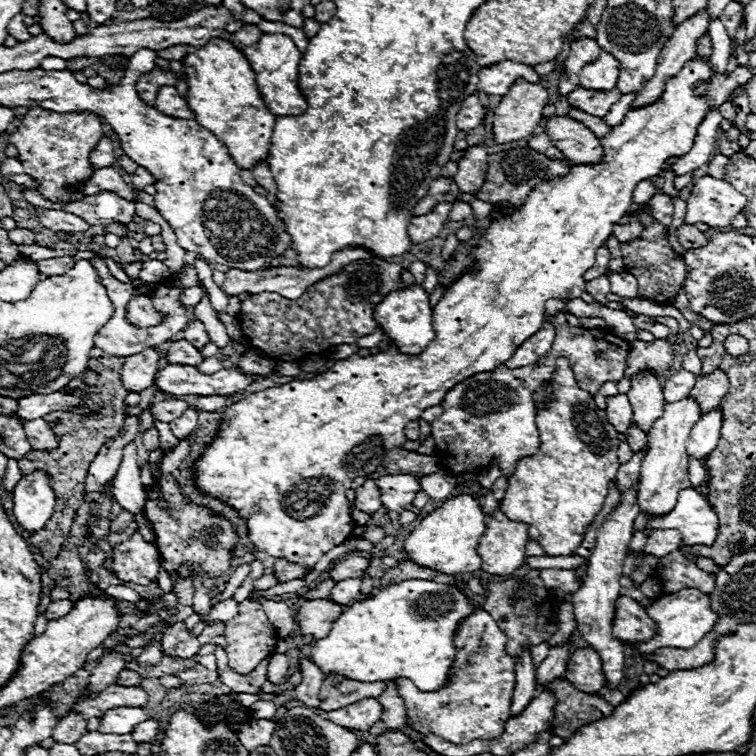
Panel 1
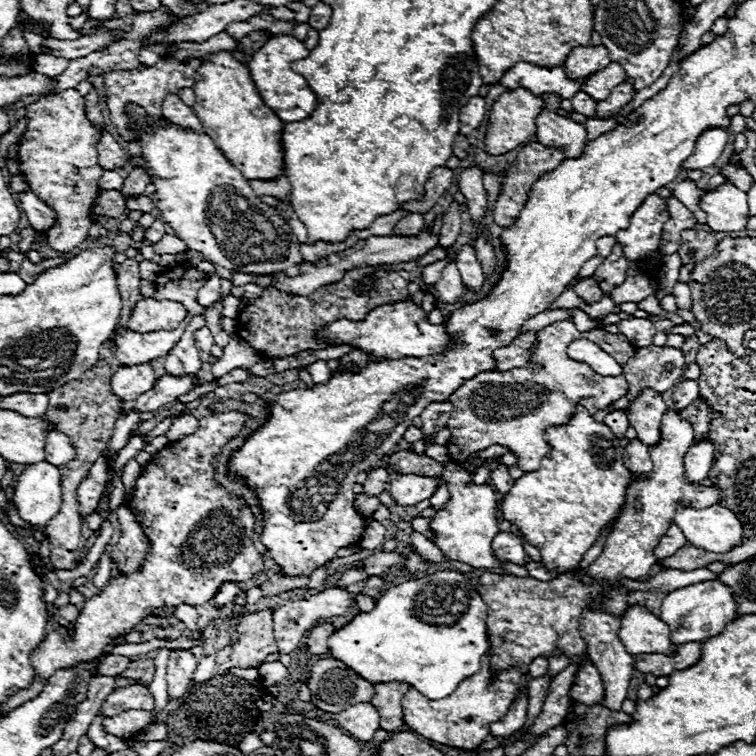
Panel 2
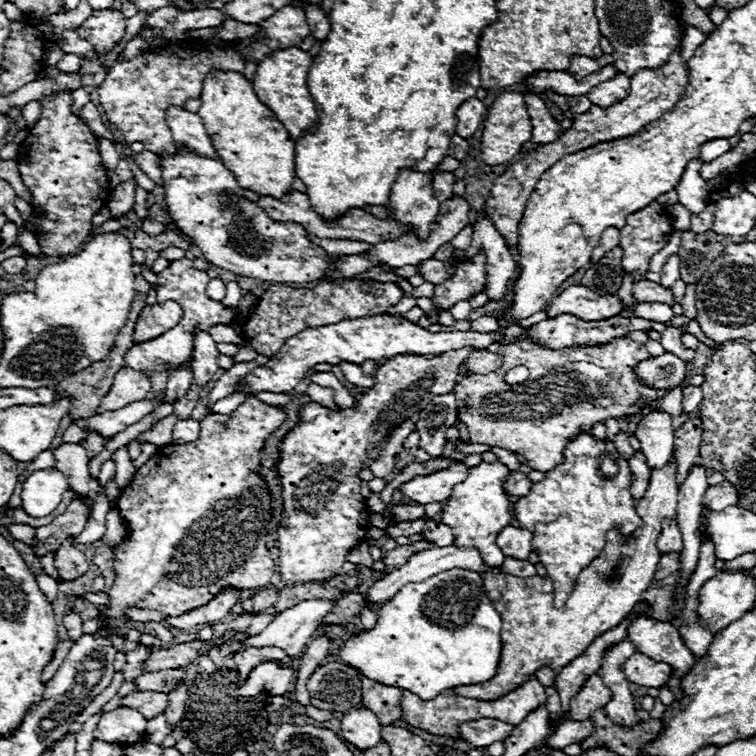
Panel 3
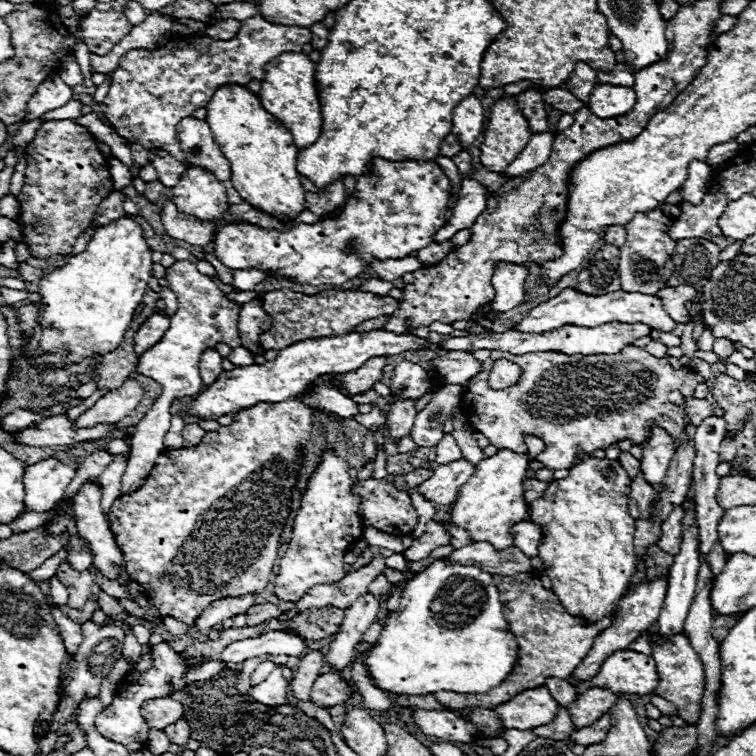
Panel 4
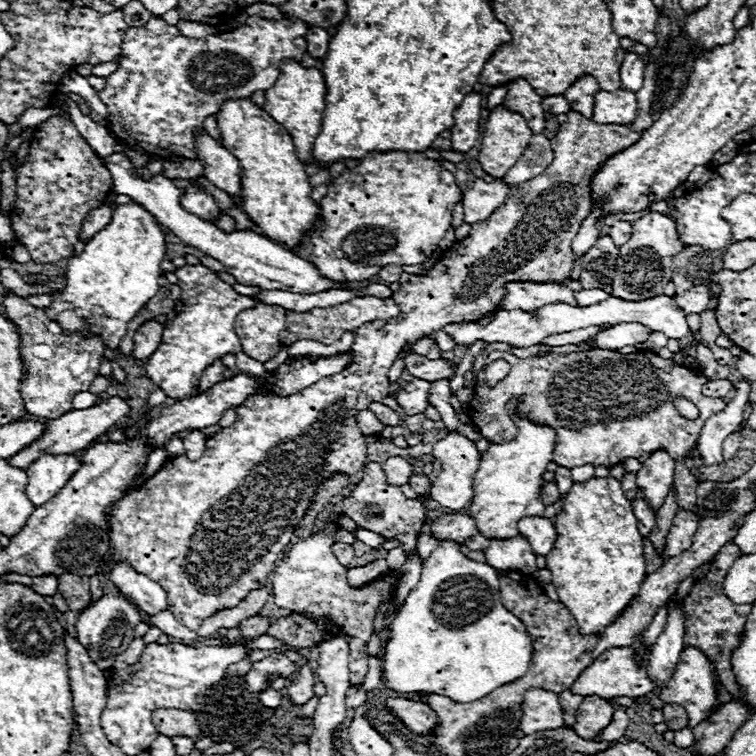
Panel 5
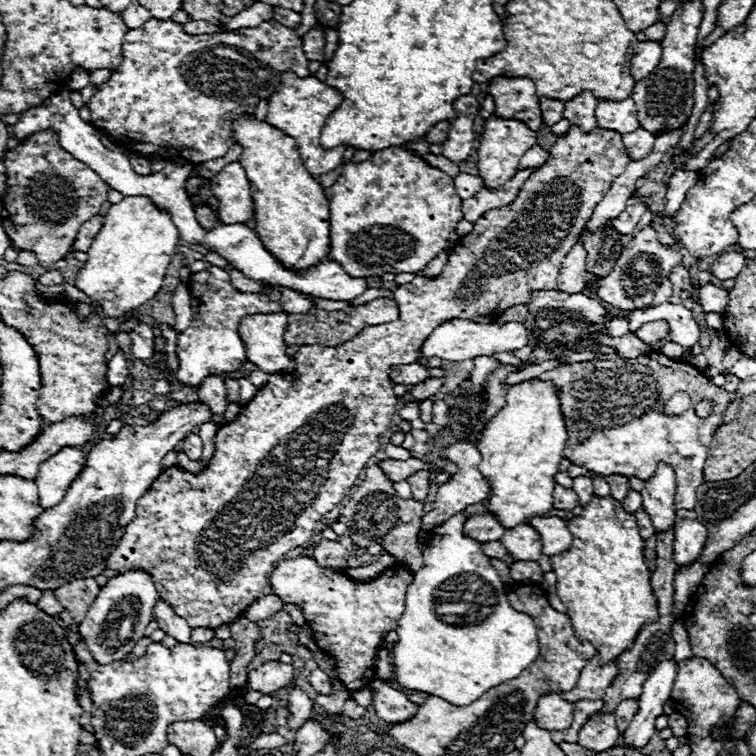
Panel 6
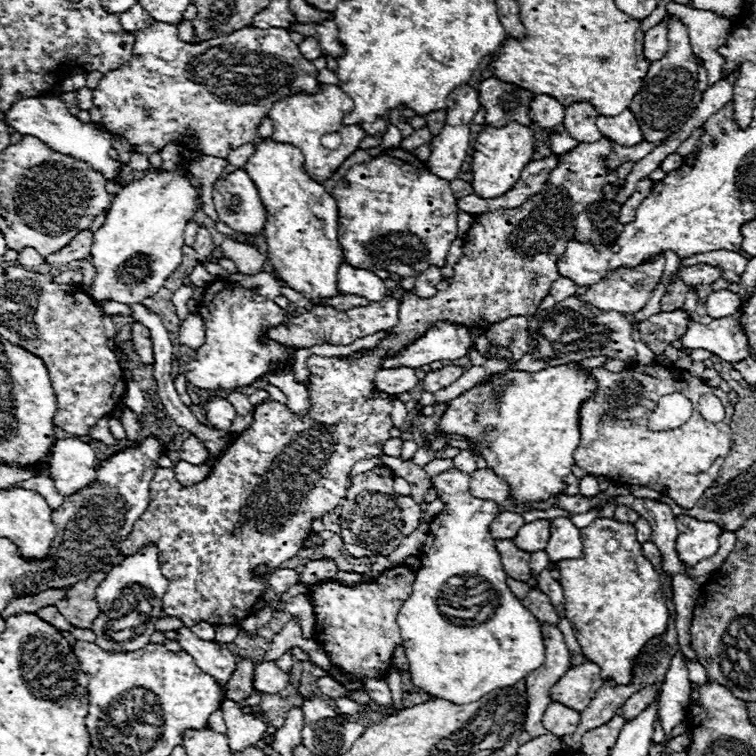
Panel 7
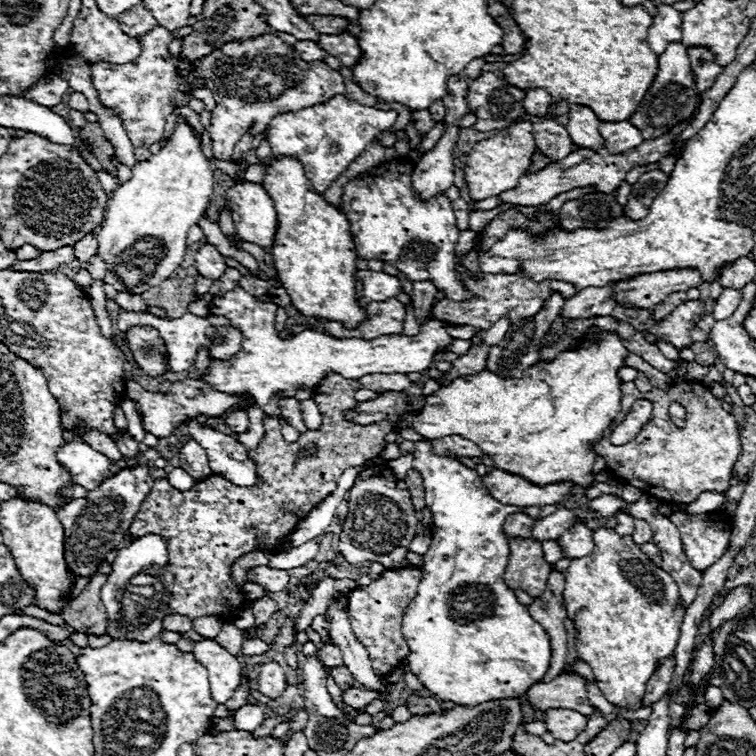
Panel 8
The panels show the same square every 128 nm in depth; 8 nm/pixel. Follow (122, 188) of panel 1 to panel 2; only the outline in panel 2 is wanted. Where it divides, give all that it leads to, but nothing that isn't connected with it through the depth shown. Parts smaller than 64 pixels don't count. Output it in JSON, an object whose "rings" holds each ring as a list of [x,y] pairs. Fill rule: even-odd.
{"rings":[[[104,170],[104,174],[102,174],[102,178],[98,180],[100,184],[100,190],[122,190],[122,182],[124,182],[124,178],[116,172],[116,170]],[[126,196],[124,198],[126,200],[126,206],[130,208],[130,210],[142,210],[142,212],[150,212],[152,208],[154,208],[154,204],[152,204],[152,200],[148,198],[148,196]]]}

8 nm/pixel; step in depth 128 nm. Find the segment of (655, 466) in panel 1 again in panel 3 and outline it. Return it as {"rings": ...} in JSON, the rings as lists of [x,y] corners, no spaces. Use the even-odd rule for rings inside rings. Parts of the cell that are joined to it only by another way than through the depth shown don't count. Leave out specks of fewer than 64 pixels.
{"rings":[[[672,456],[666,462],[666,466],[652,470],[648,490],[636,504],[636,510],[644,524],[638,530],[634,530],[632,536],[622,536],[620,530],[610,530],[604,552],[578,574],[578,584],[574,586],[564,608],[554,606],[552,580],[544,580],[542,576],[518,578],[518,576],[512,576],[512,574],[506,574],[500,570],[482,574],[486,592],[490,594],[490,602],[494,602],[494,608],[498,610],[498,614],[502,614],[502,662],[498,662],[498,674],[494,674],[494,678],[490,678],[490,682],[482,682],[478,686],[458,686],[458,688],[454,688],[456,694],[466,696],[466,698],[476,698],[476,700],[496,700],[496,698],[512,692],[514,688],[518,688],[526,680],[526,674],[534,674],[540,666],[548,666],[558,672],[560,668],[570,664],[576,656],[580,656],[594,642],[594,638],[598,638],[602,632],[618,626],[634,610],[636,602],[640,600],[640,594],[648,588],[650,580],[654,578],[654,572],[656,572],[656,566],[660,560],[656,540],[662,532],[662,520],[678,518],[676,508],[678,508],[678,482],[676,482],[676,458]],[[722,482],[718,486],[708,486],[708,490],[702,498],[702,506],[706,510],[714,510],[714,512],[718,510],[720,512],[720,510],[736,504],[736,500],[738,500],[738,494],[736,494],[734,486],[730,486],[728,482]]]}

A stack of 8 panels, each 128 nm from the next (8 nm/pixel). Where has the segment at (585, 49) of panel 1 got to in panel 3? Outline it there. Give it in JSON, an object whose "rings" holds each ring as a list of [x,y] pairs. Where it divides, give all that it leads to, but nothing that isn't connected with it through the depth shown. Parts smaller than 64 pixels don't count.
{"rings":[[[602,54],[602,58],[586,58],[586,56],[574,56],[570,58],[570,76],[576,76],[576,80],[586,78],[588,74],[596,72],[602,66],[614,63],[612,54]]]}

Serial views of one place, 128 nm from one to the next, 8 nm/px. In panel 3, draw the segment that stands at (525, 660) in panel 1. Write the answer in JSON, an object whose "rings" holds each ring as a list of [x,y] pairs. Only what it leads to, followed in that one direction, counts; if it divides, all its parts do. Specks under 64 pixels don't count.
{"rings":[[[482,718],[482,720],[470,722],[470,724],[462,724],[460,732],[468,744],[478,748],[478,746],[490,746],[494,742],[504,742],[514,732],[514,726],[510,726],[506,722]]]}

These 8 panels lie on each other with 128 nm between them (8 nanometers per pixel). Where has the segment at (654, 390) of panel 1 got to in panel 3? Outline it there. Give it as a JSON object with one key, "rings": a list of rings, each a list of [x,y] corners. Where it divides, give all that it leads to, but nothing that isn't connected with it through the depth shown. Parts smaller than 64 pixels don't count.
{"rings":[[[650,412],[646,414],[638,426],[634,436],[640,442],[640,450],[646,456],[650,468],[660,468],[670,460],[674,450],[674,426],[672,416],[668,412]]]}

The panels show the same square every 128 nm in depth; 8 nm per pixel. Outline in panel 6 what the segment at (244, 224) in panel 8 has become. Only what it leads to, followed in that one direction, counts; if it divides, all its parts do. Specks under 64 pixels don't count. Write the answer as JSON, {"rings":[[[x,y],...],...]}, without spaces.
{"rings":[[[230,162],[212,178],[212,192],[218,198],[220,222],[242,224],[254,214],[250,182],[240,162]]]}

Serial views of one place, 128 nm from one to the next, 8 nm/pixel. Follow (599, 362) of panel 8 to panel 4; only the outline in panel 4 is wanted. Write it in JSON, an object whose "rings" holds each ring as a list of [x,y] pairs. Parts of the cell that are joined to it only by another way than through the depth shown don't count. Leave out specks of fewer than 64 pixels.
{"rings":[[[526,436],[526,444],[530,456],[516,454],[512,450],[498,450],[498,454],[494,454],[492,458],[478,462],[472,478],[458,492],[458,498],[450,510],[450,522],[458,528],[468,530],[474,542],[484,540],[490,542],[496,550],[504,550],[506,546],[512,546],[510,528],[528,518],[528,504],[522,496],[522,480],[526,478],[528,462],[544,450],[544,442],[536,436]]]}

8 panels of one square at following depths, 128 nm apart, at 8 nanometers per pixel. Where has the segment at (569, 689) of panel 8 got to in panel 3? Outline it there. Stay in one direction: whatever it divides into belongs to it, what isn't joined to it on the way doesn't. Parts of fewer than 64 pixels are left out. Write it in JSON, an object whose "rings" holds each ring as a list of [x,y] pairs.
{"rings":[[[640,652],[630,656],[622,664],[622,670],[632,684],[654,686],[654,688],[660,688],[672,676],[672,668],[666,662],[654,662],[652,658],[648,658],[646,654],[640,654]]]}

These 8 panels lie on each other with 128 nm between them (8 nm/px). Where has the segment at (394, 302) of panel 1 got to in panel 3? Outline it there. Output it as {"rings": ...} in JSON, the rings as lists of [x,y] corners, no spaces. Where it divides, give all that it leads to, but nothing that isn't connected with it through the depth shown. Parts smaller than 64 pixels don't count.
{"rings":[[[376,314],[370,318],[356,318],[356,320],[342,320],[330,326],[316,326],[306,328],[294,338],[290,338],[282,350],[272,356],[264,366],[252,370],[248,376],[240,380],[242,386],[248,388],[248,394],[254,392],[290,392],[296,384],[314,370],[316,364],[340,364],[342,360],[348,362],[364,362],[376,360],[384,362],[396,354],[442,354],[448,350],[458,350],[464,346],[474,346],[478,350],[486,350],[492,340],[500,340],[498,334],[480,334],[480,332],[428,332],[416,322],[406,320],[402,314]]]}

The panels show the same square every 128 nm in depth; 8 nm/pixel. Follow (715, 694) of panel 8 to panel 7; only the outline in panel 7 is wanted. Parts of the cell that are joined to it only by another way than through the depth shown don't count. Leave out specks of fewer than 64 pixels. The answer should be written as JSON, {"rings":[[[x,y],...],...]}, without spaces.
{"rings":[[[686,659],[686,665],[689,671],[689,679],[692,683],[696,683],[698,685],[706,684],[706,671],[699,662],[696,660]]]}

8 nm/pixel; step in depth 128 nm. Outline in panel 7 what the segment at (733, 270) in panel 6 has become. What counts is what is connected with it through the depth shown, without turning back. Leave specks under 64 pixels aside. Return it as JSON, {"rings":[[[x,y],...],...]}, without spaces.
{"rings":[[[698,264],[690,268],[680,268],[674,278],[684,280],[686,286],[696,286],[696,284],[712,284],[718,278],[722,278],[722,268],[718,266],[708,266],[708,264]]]}

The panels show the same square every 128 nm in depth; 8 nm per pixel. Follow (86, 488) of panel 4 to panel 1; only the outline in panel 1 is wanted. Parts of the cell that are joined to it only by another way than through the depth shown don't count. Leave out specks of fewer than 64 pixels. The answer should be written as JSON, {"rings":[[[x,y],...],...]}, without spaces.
{"rings":[[[38,418],[38,420],[22,420],[22,426],[26,430],[26,436],[30,438],[30,444],[36,450],[50,450],[50,448],[58,446],[56,436],[52,434],[50,426],[42,418]]]}

